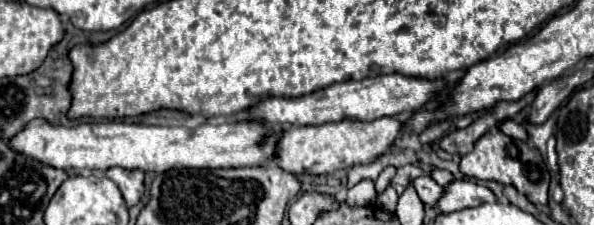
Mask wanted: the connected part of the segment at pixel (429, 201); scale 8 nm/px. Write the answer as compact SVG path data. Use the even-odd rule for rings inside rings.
M427 174L415 178L409 186L415 188L419 200L421 200L425 206L429 206L429 208L435 206L435 202L439 200L439 194L443 194L443 186L435 184L435 182L431 180L431 176L427 176Z

